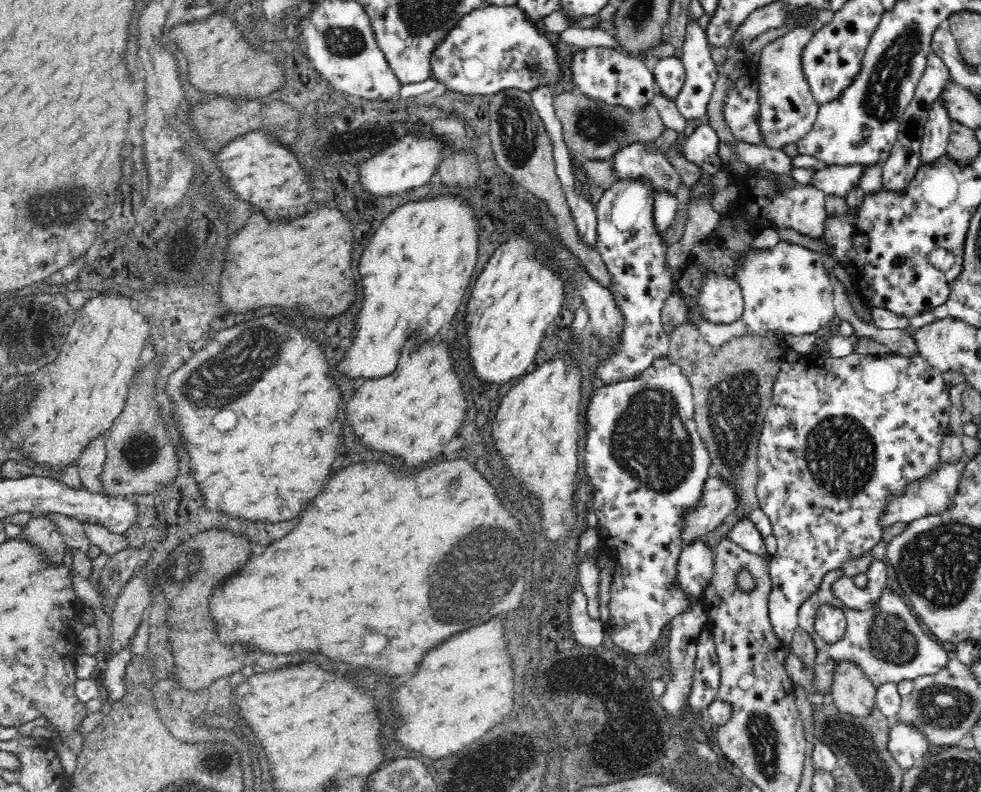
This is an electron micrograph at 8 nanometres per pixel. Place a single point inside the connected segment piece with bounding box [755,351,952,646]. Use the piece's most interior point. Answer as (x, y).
(843, 437)

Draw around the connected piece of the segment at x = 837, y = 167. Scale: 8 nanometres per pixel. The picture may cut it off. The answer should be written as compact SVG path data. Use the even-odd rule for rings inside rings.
M832 164L820 168L814 175L812 186L819 188L825 195L844 199L856 187L861 186L865 170L875 164Z

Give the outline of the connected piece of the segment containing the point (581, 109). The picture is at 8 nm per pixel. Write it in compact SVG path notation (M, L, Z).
M576 88L554 94L552 107L554 107L556 117L562 123L564 140L579 161L584 159L612 160L619 150L633 144L647 144L665 128L658 111L650 102L640 108L630 108L619 102L612 104L594 98L591 94Z

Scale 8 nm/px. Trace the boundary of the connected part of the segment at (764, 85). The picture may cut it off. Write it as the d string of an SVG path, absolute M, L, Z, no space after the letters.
M796 28L788 34L768 43L756 64L756 95L758 95L758 116L756 125L760 131L760 142L773 149L782 149L812 130L817 119L819 102L811 91L805 68L803 52L813 32Z

